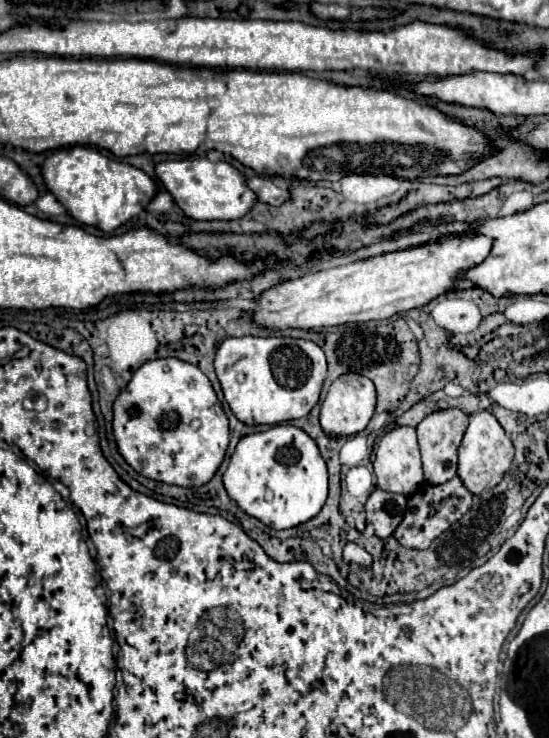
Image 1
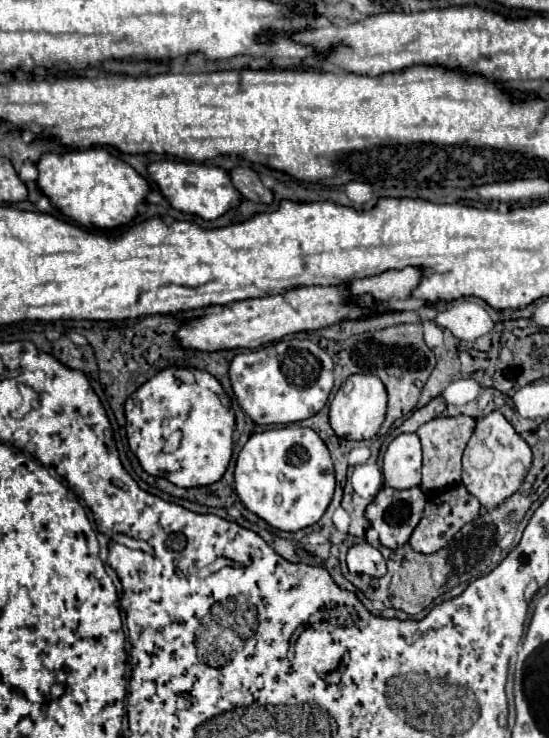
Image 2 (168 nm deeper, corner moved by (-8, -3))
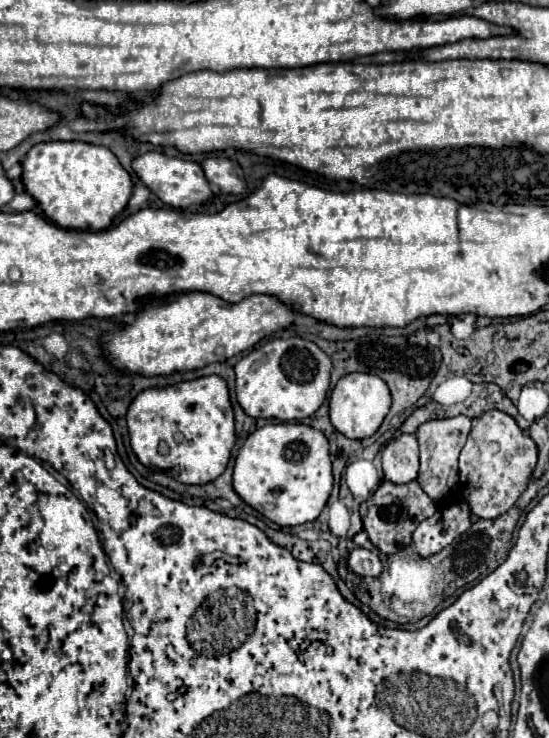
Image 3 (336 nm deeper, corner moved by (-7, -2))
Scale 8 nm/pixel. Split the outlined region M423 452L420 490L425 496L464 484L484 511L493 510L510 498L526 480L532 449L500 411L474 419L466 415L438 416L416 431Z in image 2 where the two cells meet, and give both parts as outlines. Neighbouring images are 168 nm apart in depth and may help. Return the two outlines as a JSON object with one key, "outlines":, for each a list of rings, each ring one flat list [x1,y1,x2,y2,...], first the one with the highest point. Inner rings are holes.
{"outlines":[[[494,410,475,421,461,460,461,484,478,499,484,511,493,510,523,485,533,460,532,449,524,435,519,435,500,411]],[[438,414,436,418,418,428,416,434,420,439,423,452,423,466,421,468,419,487,425,493,425,496,461,484,461,460,466,444,468,444,472,432,474,432,475,425,476,421,473,417,466,415,444,417]]]}

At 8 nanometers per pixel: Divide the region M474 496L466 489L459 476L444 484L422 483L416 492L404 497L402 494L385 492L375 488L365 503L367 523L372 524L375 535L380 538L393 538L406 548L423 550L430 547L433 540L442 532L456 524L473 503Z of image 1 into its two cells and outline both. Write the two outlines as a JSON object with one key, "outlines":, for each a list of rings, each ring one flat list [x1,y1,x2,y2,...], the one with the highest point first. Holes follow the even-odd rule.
{"outlines":[[[454,476,452,480,444,484,422,483,416,492,407,497,406,513,393,532,393,538,406,548,417,550,429,548,437,536,448,531,448,528,456,524,464,513,468,512,473,499,474,496,466,489,459,476]],[[375,488,365,503,367,523,372,524,375,535,387,538,402,522,407,508,407,497]]]}

